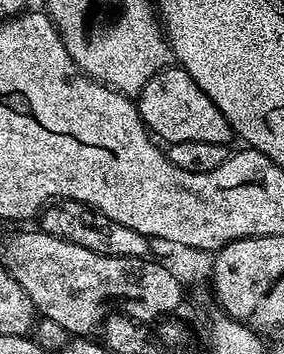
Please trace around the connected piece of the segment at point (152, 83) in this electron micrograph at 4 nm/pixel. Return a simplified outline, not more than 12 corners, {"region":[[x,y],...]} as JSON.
{"region":[[180,67],[156,73],[135,104],[169,145],[234,140],[223,111]]}

